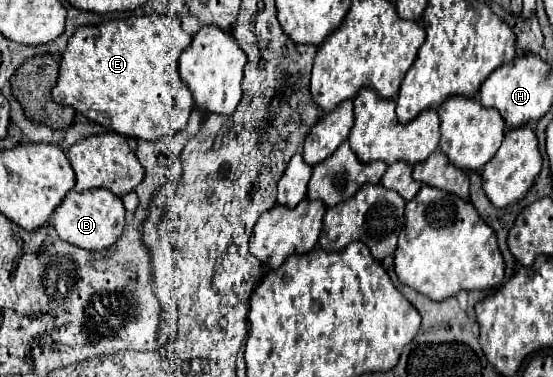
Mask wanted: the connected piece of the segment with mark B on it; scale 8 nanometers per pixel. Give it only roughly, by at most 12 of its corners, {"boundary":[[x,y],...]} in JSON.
{"boundary":[[72,189],[52,225],[64,241],[104,251],[126,215],[112,191]]}

